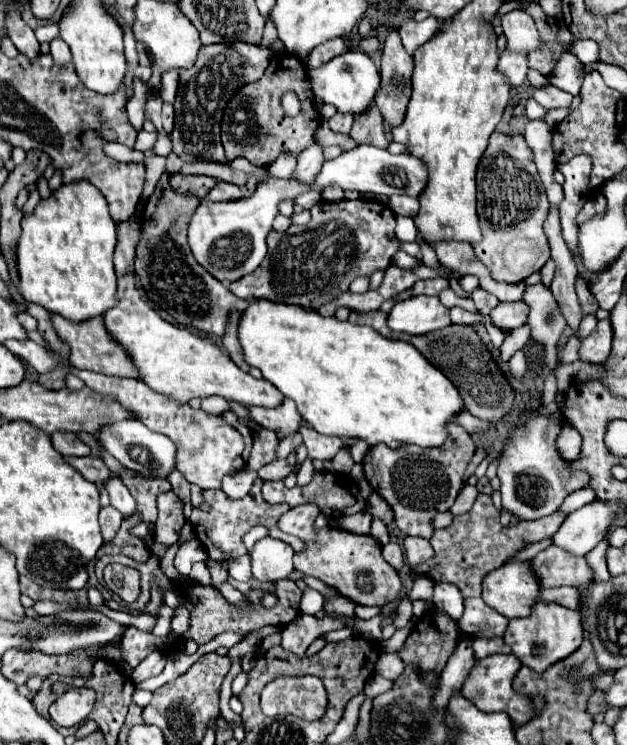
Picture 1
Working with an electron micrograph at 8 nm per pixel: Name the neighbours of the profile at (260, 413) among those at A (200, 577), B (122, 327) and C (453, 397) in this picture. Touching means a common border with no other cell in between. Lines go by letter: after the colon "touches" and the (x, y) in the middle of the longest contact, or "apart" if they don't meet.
A: apart
B: touches (264, 406)
C: touches (296, 407)

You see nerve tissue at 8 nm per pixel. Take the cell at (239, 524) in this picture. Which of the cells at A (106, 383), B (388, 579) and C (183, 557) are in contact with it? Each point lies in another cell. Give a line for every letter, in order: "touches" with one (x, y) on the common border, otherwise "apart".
A: touches (212, 488)
B: touches (278, 520)
C: touches (203, 546)

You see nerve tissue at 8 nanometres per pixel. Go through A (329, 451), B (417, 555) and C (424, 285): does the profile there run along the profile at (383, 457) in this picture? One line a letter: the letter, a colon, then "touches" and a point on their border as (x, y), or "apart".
A: apart
B: touches (418, 536)
C: apart

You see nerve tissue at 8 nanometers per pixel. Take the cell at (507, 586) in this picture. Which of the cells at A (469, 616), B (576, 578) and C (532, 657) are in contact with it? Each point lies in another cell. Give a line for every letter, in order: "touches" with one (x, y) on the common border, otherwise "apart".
A: touches (494, 608)
B: touches (534, 575)
C: touches (529, 611)

